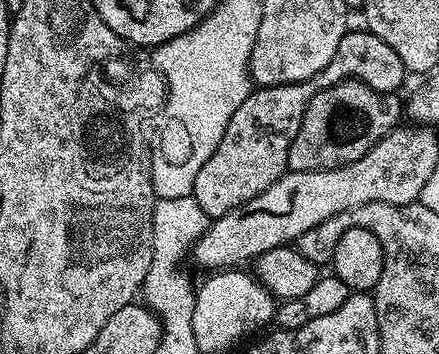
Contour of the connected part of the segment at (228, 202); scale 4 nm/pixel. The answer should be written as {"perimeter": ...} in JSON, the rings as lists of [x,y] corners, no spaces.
{"perimeter":[[[366,29],[348,30],[347,35],[341,37],[341,45],[337,45],[337,53],[333,53],[333,61],[329,61],[325,69],[300,83],[259,87],[237,105],[237,113],[233,113],[225,137],[221,137],[221,145],[213,149],[213,157],[197,172],[192,189],[197,205],[201,205],[211,219],[219,219],[245,205],[245,201],[265,193],[273,181],[280,179],[288,170],[289,145],[293,145],[293,137],[297,137],[297,129],[301,129],[305,109],[321,89],[342,79],[356,79],[369,85],[369,89],[395,93],[408,75],[401,57],[397,57],[397,52],[385,45],[381,37]]]}

